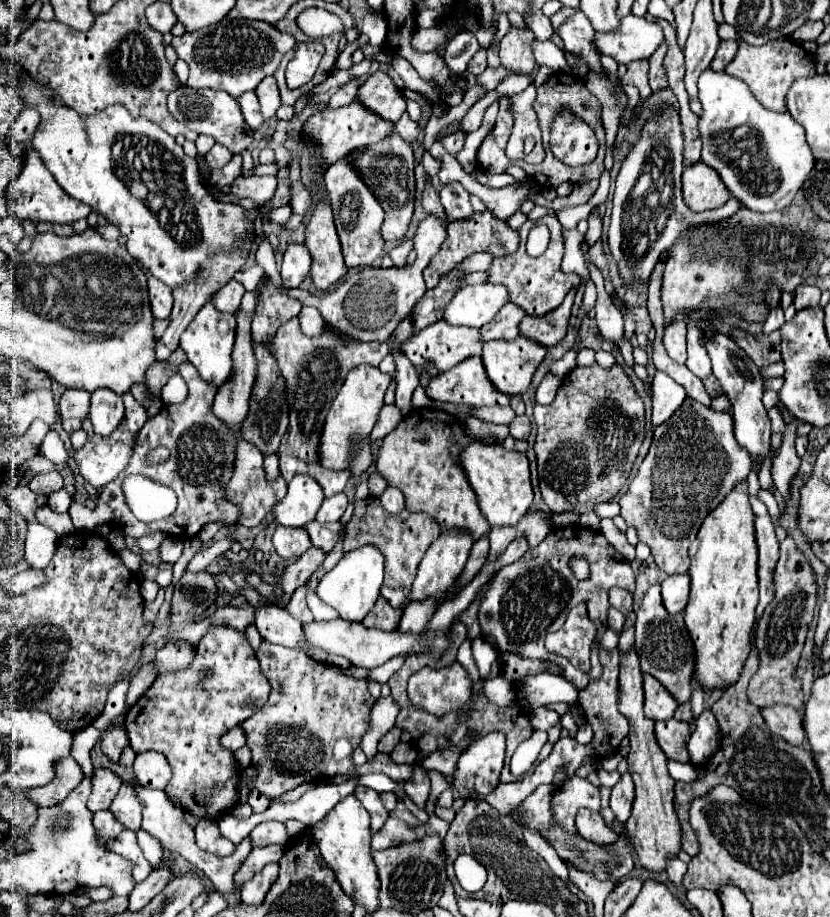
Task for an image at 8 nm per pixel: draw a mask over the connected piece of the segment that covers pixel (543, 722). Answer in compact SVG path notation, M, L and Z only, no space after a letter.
M536 708L528 714L528 720L530 720L530 726L534 730L548 730L550 726L554 726L558 722L558 714L552 712L552 710L546 710L546 708Z

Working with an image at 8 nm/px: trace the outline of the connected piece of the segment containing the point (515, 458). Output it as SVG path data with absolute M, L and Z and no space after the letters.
M472 442L462 450L460 464L462 464L462 470L466 472L466 478L472 490L478 496L480 510L484 518L490 522L490 526L518 524L518 520L528 512L534 498L526 454L506 450L502 444Z

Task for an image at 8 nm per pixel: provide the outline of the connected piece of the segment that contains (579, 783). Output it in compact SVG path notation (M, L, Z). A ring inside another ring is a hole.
M572 776L564 786L560 786L552 798L554 816L564 826L566 832L574 834L574 816L578 808L590 808L594 812L600 810L600 790L592 786L588 780L580 776Z

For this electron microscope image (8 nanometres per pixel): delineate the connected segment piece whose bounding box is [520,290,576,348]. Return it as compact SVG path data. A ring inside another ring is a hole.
M574 290L566 296L566 300L552 312L548 312L546 316L524 316L522 324L520 324L520 334L550 348L556 346L568 328L568 318L570 318L570 308L574 304Z

